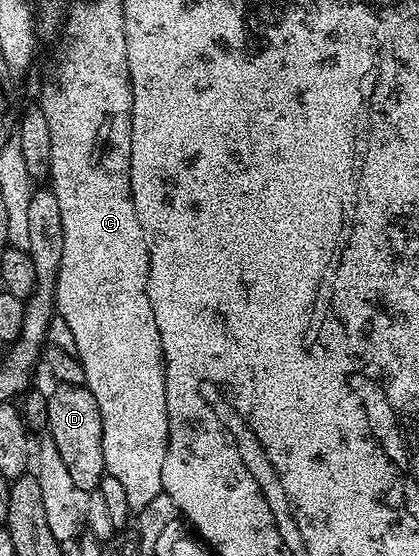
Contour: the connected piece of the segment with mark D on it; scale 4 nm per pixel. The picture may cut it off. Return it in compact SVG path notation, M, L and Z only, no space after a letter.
M58 383L56 387L54 392L48 393L47 434L55 440L76 491L81 494L98 491L102 478L107 474L103 462L103 422L99 402L95 402L95 394L91 394L84 384Z

